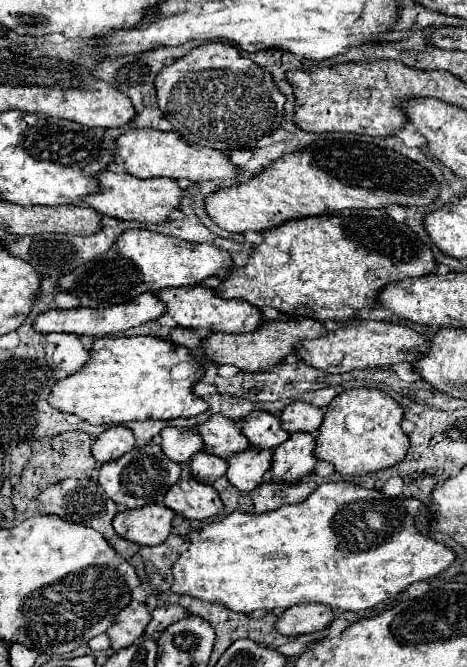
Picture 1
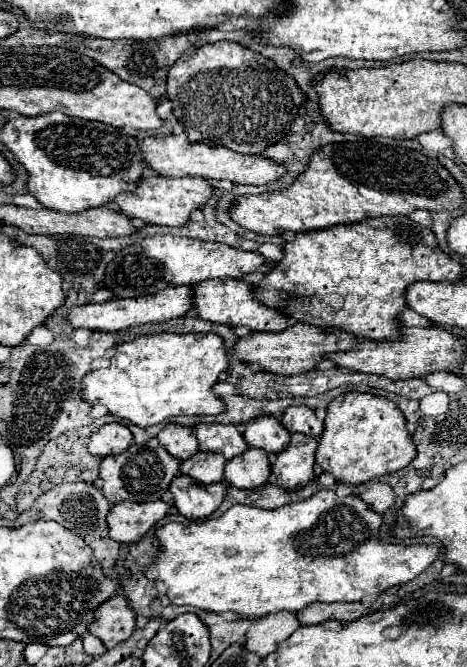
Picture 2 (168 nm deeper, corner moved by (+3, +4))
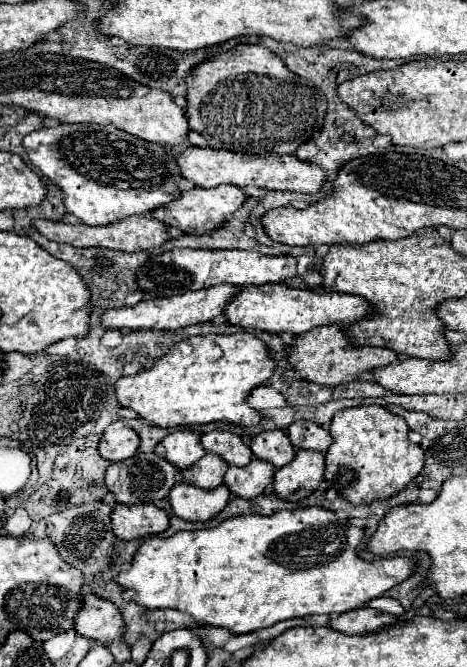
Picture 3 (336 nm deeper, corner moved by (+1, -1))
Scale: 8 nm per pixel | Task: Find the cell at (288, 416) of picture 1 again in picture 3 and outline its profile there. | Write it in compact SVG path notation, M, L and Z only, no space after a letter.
M298 420L288 426L288 436L296 448L326 452L332 444L332 436L318 424L308 420Z

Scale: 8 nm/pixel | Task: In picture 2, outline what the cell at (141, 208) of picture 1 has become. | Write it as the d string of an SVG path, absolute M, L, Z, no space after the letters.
M144 177L136 193L124 193L124 197L118 197L114 203L122 213L128 213L128 217L138 217L152 225L182 227L190 221L190 213L202 209L212 195L214 195L214 187L202 177L184 177L184 179Z

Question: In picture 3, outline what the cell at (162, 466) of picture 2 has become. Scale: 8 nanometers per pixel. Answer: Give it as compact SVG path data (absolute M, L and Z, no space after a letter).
M136 452L132 458L114 462L106 470L106 486L116 496L118 504L162 504L162 500L168 496L170 488L176 484L178 468L170 464L166 458L150 452Z

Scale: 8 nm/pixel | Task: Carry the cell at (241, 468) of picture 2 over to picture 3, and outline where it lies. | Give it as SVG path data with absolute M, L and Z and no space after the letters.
M254 458L248 466L228 466L228 472L224 476L224 484L230 488L234 496L240 498L256 498L260 496L268 484L274 480L276 468L270 466L266 460Z

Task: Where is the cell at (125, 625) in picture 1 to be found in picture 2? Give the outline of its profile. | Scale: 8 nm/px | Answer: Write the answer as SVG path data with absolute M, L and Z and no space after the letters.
M114 595L96 607L88 631L96 635L106 645L106 649L112 649L132 635L134 623L136 615L132 609L128 609L128 601L120 595Z

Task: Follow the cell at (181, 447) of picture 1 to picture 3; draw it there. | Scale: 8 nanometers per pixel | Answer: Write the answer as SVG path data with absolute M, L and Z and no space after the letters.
M176 430L168 434L162 440L162 446L166 452L166 460L178 466L180 470L192 466L196 460L200 460L206 454L198 434L194 434L192 430Z

